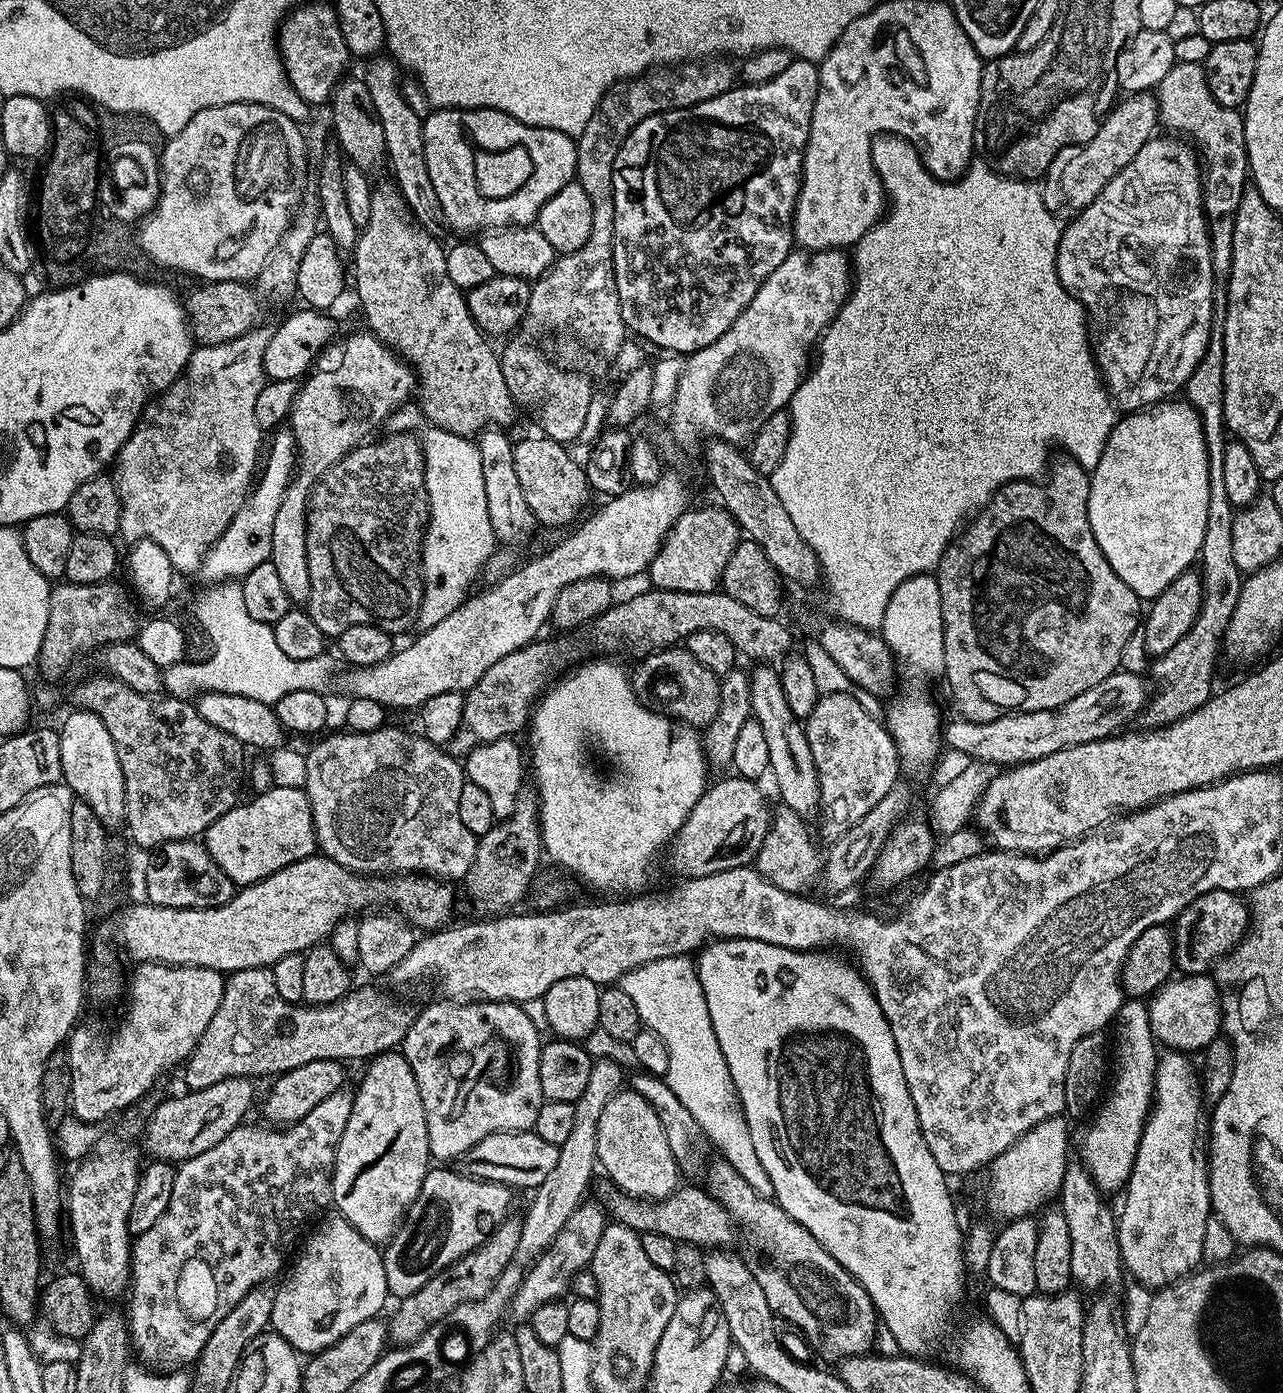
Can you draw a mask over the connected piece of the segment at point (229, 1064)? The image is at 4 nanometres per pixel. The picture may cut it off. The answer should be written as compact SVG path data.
M271 967L251 968L231 973L224 982L222 1006L218 1006L218 1014L210 1018L210 1026L206 1026L206 1034L202 1034L195 1050L183 1065L185 1084L183 1087L197 1092L206 1086L214 1086L214 1082L222 1082L226 1078L239 1076L276 1078L283 1072L294 1070L318 1059L367 1062L373 1056L381 1056L383 1052L399 1049L404 1043L410 1026L416 1021L417 1009L415 1007L412 1009L408 1004L399 1004L394 997L387 996L376 988L358 988L349 991L347 996L333 1004L305 1006L303 1003L286 1002L286 998L278 994L278 989L274 987L274 974Z

